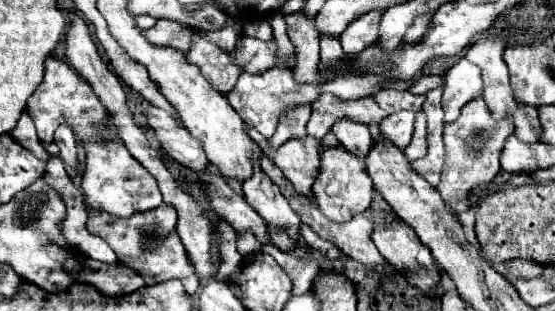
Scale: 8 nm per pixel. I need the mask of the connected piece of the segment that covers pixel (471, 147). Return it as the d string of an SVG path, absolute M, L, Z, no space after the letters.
M479 95L461 109L461 115L455 123L445 125L443 139L445 139L447 155L437 191L443 195L447 207L457 215L459 211L469 209L469 199L467 199L469 191L481 187L483 183L489 183L499 173L499 155L505 137L513 131L513 117L507 115L503 119L493 119L491 111L487 109L487 103L483 101L483 95Z

